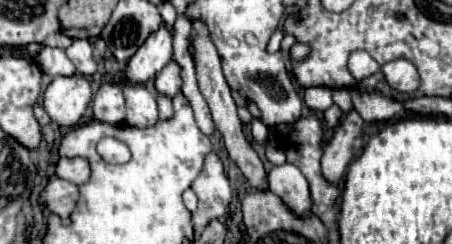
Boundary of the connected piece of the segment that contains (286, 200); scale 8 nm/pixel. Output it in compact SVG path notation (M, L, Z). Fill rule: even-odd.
M284 163L272 167L268 173L270 191L282 199L282 203L296 215L296 217L310 217L312 215L312 197L308 189L308 181L304 173L292 165Z

